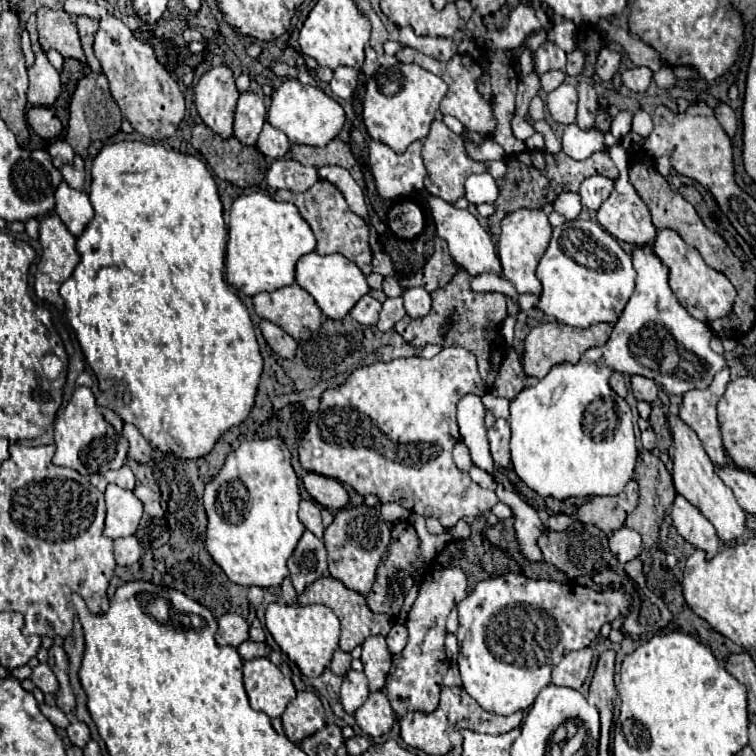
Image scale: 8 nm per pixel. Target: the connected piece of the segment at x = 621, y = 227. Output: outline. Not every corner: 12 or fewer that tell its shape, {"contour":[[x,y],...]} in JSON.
{"contour":[[621,145],[609,155],[619,179],[599,207],[597,221],[617,241],[649,245],[657,229],[629,183],[629,155]]}

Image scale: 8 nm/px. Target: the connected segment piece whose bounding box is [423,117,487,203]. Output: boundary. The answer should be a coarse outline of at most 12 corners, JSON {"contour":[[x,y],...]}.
{"contour":[[441,117],[423,141],[425,189],[447,203],[463,197],[473,161]]}

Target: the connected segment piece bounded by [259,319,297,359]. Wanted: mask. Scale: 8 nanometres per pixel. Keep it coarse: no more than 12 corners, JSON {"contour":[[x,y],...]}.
{"contour":[[261,319],[265,341],[277,355],[291,359],[295,339],[279,325]]}

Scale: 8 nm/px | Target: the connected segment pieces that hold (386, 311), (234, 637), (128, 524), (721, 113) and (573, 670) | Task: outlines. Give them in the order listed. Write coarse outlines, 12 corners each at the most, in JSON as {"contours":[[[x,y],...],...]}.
{"contours":[[[403,297],[387,299],[377,323],[379,331],[391,331],[405,315]],[[237,613],[219,619],[219,645],[239,647],[249,623]],[[107,485],[103,535],[133,535],[143,515],[131,491]],[[719,103],[715,107],[715,117],[721,127],[733,137],[737,129],[733,109]],[[591,649],[567,653],[553,667],[553,685],[579,689]]]}

